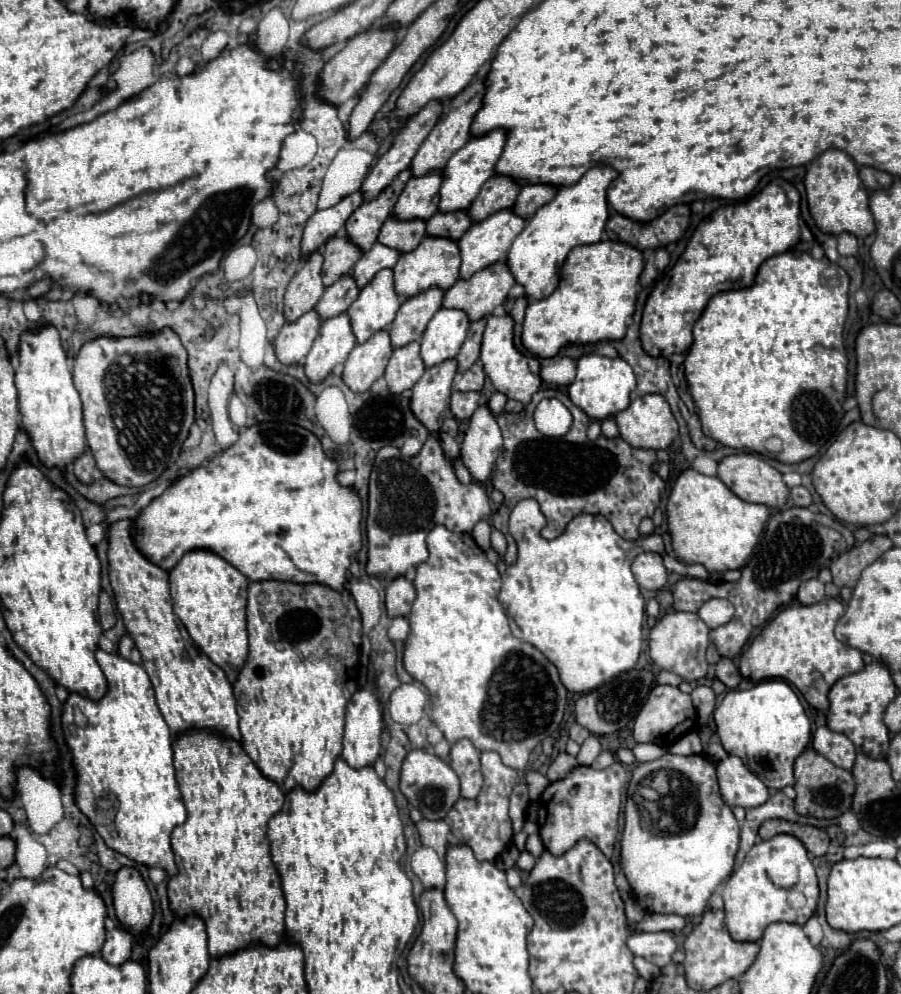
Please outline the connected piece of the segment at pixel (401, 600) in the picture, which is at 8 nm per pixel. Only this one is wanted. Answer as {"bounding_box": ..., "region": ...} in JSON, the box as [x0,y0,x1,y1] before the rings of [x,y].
{"bounding_box":[385,578,415,618],"region":[[[395,578],[385,588],[385,610],[389,618],[409,616],[411,604],[415,600],[415,588],[407,578]]]}

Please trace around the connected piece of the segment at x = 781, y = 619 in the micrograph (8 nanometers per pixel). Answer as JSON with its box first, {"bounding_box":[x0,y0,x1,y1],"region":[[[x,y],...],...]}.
{"bounding_box":[739,598,863,710],"region":[[[825,598],[811,605],[795,603],[781,610],[741,654],[739,670],[743,678],[751,682],[781,678],[791,682],[813,708],[827,710],[827,694],[831,686],[839,678],[863,668],[861,652],[839,642],[833,634],[833,628],[841,616],[843,604],[837,598]]]}

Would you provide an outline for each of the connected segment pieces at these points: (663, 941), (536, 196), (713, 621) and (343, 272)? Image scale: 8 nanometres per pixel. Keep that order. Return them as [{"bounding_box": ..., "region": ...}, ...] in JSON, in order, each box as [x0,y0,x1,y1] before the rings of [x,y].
[{"bounding_box":[627,932,677,968],"region":[[[633,932],[627,938],[627,946],[633,954],[651,960],[659,968],[667,966],[677,950],[677,944],[669,932]]]},{"bounding_box":[511,184,557,220],"region":[[[527,184],[521,188],[515,206],[511,208],[517,216],[521,216],[523,220],[529,220],[537,208],[541,208],[543,204],[547,204],[549,200],[553,200],[553,196],[557,194],[555,186],[545,186],[545,184]]]},{"bounding_box":[699,600,733,628],"region":[[[719,600],[719,602],[705,602],[699,608],[699,618],[709,626],[717,628],[727,624],[733,618],[733,604],[729,600]]]},{"bounding_box":[323,236,361,286],"region":[[[345,236],[331,238],[323,250],[323,286],[335,284],[339,276],[349,276],[357,264],[361,250]]]}]

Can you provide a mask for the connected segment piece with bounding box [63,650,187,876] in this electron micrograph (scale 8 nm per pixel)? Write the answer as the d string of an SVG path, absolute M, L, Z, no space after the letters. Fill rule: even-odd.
M97 650L97 662L109 682L107 694L99 702L69 694L63 712L65 740L77 768L77 804L111 850L125 854L137 864L159 866L173 876L177 874L177 864L169 836L175 826L185 822L187 812L175 780L169 726L155 704L151 680L141 664L133 664L103 650ZM73 708L79 708L87 718L85 728L71 720ZM105 794L113 794L119 800L119 810L111 824L99 824L97 818L97 800Z

